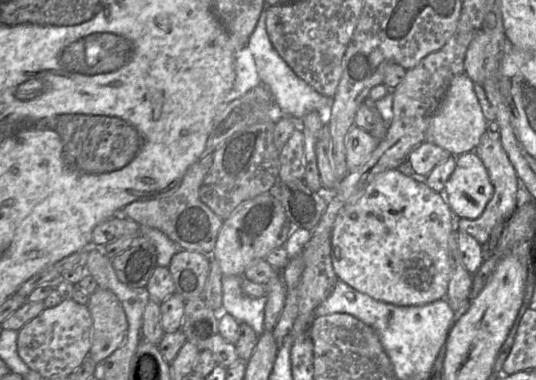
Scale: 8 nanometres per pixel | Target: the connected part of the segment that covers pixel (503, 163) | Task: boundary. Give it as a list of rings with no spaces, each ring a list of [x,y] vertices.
[[[495,122],[488,123],[492,125],[487,128],[483,134],[480,143],[474,152],[482,160],[487,169],[489,179],[494,189],[492,198],[487,203],[483,213],[477,219],[456,218],[456,225],[458,226],[459,230],[471,235],[481,245],[488,241],[493,228],[498,223],[506,222],[513,214],[517,207],[517,191],[519,188],[519,178],[502,146],[499,132],[495,127]]]

